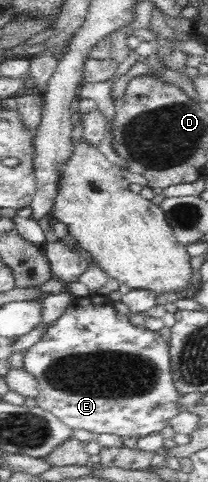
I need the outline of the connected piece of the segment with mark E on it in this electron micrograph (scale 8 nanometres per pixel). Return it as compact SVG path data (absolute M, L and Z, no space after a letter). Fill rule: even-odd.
M96 294L96 304L92 305L87 299L81 298L80 301L74 301L44 332L41 339L31 346L23 358L23 367L38 381L37 406L48 410L52 415L58 417L65 425L76 428L84 428L92 432L96 438L99 434L116 434L125 438L144 438L149 434L159 432L168 422L180 412L186 411L185 406L180 406L182 393L176 393L176 385L172 385L172 367L170 367L170 353L168 350L168 340L164 340L158 331L152 331L143 326L132 325L128 320L128 314L121 314L114 307L114 301L108 296L102 298L102 295Z

